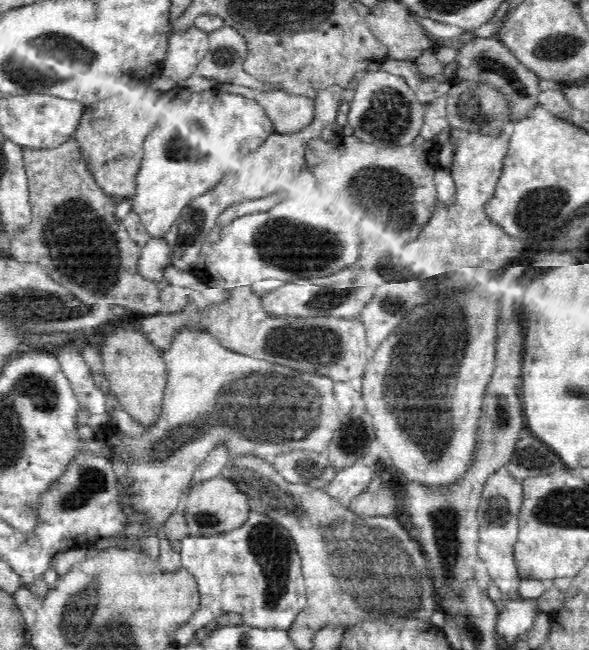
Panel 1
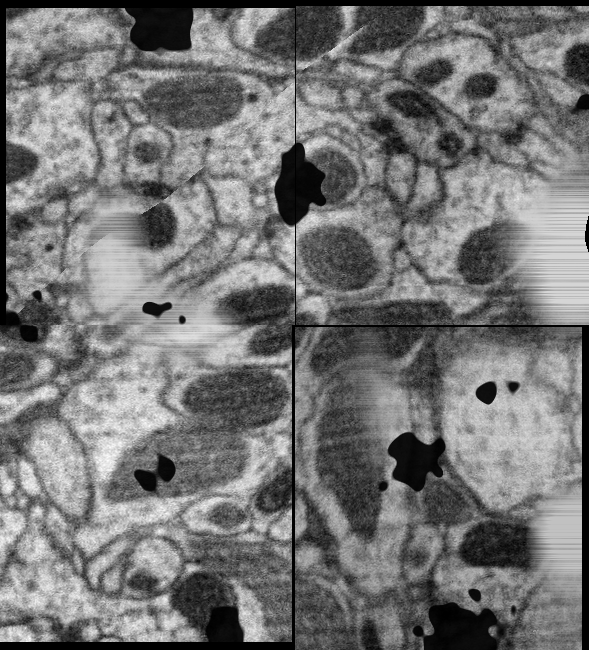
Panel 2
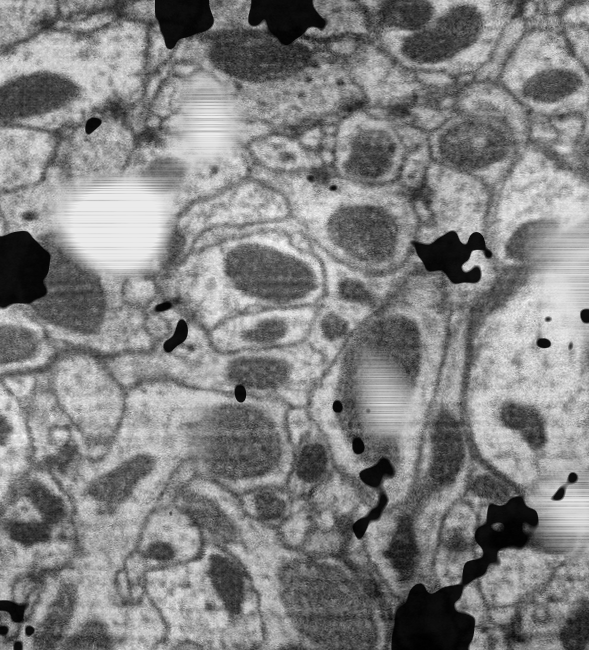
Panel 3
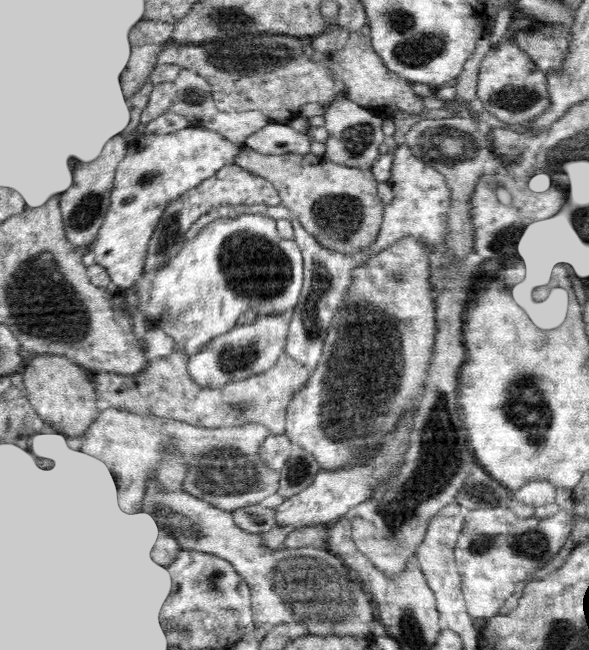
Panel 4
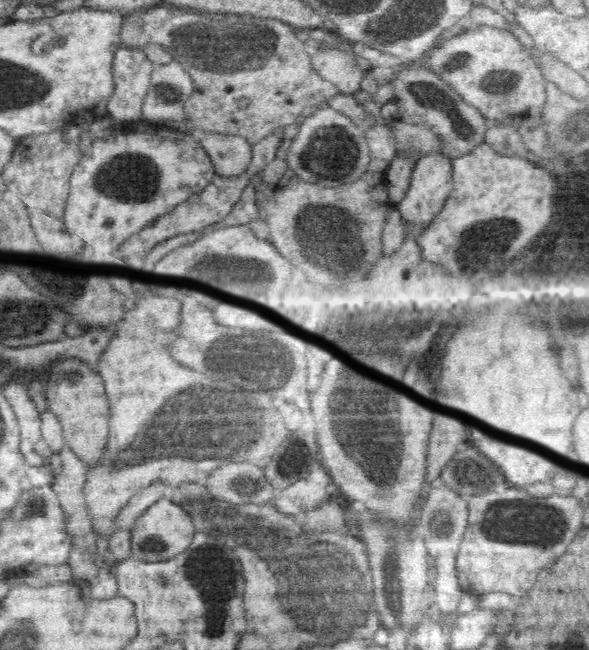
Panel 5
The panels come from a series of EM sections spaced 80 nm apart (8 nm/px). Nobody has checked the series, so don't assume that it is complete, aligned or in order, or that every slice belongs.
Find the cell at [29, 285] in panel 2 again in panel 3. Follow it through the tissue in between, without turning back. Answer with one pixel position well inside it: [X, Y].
[96, 157]

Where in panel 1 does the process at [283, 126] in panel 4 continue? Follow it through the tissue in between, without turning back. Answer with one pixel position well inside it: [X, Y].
[290, 113]

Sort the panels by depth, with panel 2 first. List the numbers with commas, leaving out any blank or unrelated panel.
2, 5, 1, 3, 4

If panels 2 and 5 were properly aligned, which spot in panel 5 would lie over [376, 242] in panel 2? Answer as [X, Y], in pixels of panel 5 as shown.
[372, 229]

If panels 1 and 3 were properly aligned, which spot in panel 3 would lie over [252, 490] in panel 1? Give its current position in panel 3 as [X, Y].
[210, 524]

